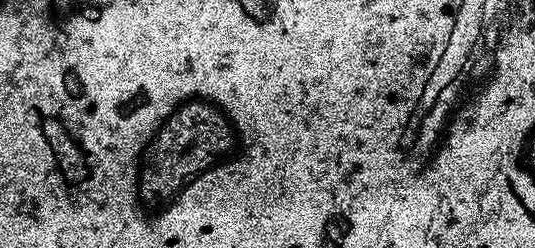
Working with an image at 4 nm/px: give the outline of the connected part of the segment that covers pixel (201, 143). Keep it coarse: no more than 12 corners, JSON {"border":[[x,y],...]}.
{"border":[[182,104],[158,128],[141,202],[173,200],[225,160],[236,132],[219,107]]}

